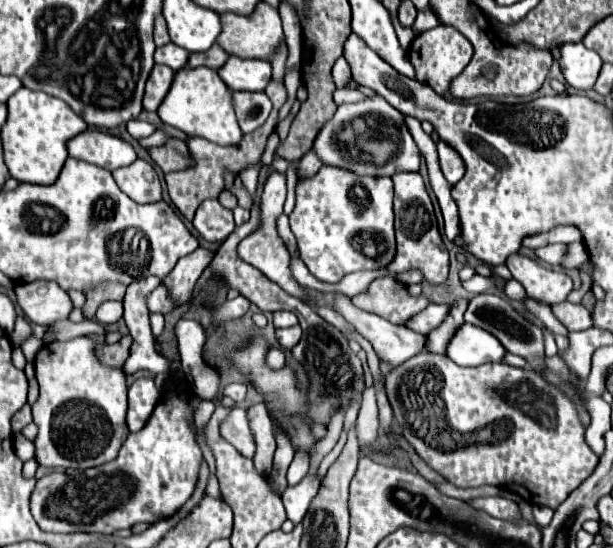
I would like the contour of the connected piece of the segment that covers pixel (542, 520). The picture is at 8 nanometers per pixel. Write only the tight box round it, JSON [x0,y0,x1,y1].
[531,504,553,528]

